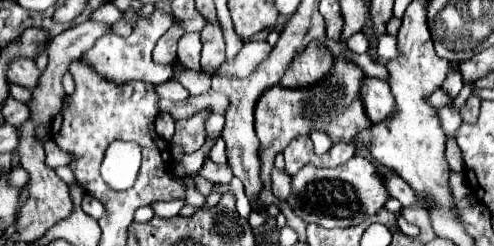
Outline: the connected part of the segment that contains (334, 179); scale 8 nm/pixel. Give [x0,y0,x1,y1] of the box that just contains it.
[289,156,391,228]

